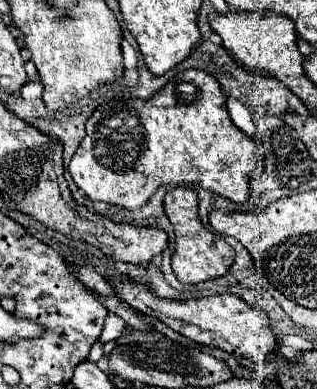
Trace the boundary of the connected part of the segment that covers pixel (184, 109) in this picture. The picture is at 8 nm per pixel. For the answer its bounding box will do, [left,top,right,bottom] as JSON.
[68,69,258,211]

